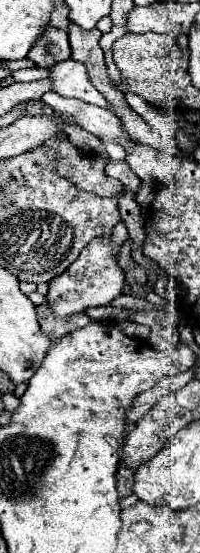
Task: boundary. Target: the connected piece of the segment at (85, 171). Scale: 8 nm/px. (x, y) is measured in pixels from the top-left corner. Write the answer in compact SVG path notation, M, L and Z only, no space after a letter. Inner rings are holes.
M50 139L44 145L58 151L60 159L56 171L64 177L70 177L70 181L74 181L78 189L92 191L102 197L112 197L120 193L122 183L104 173L106 161L102 157L86 157L66 139Z

